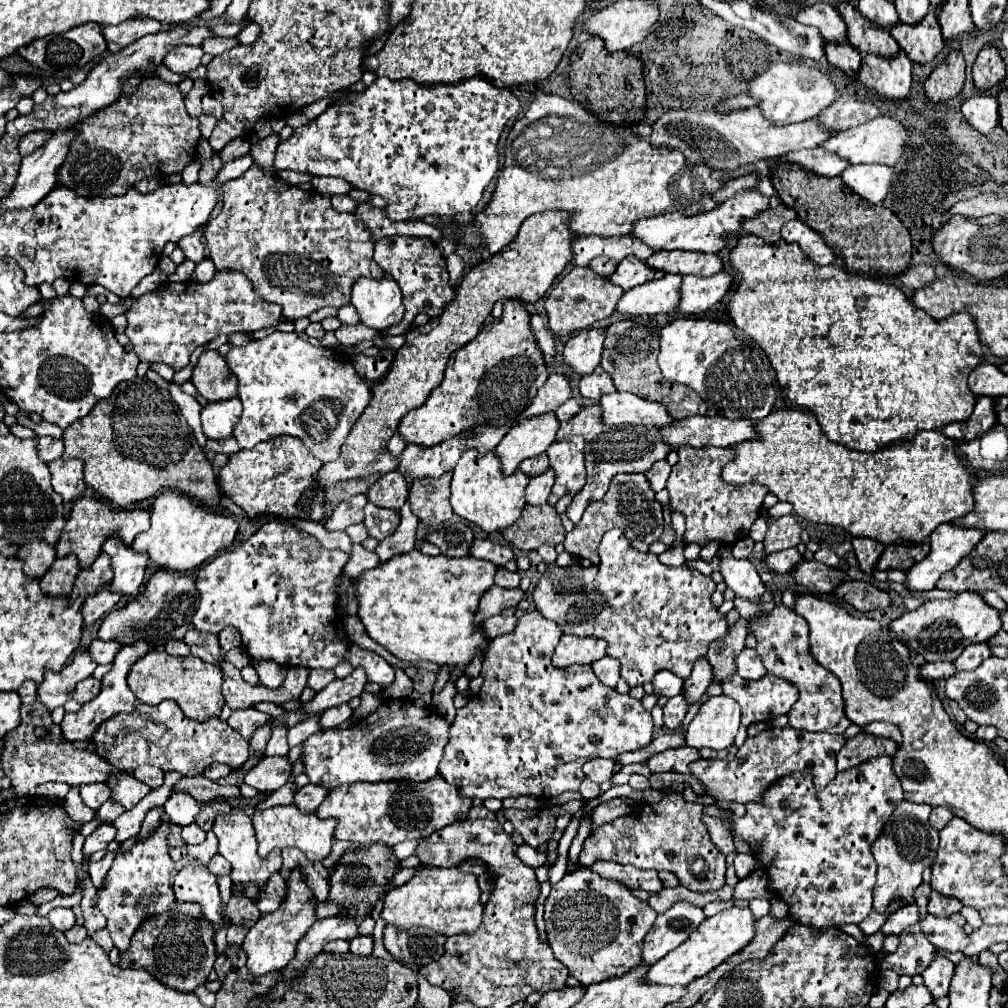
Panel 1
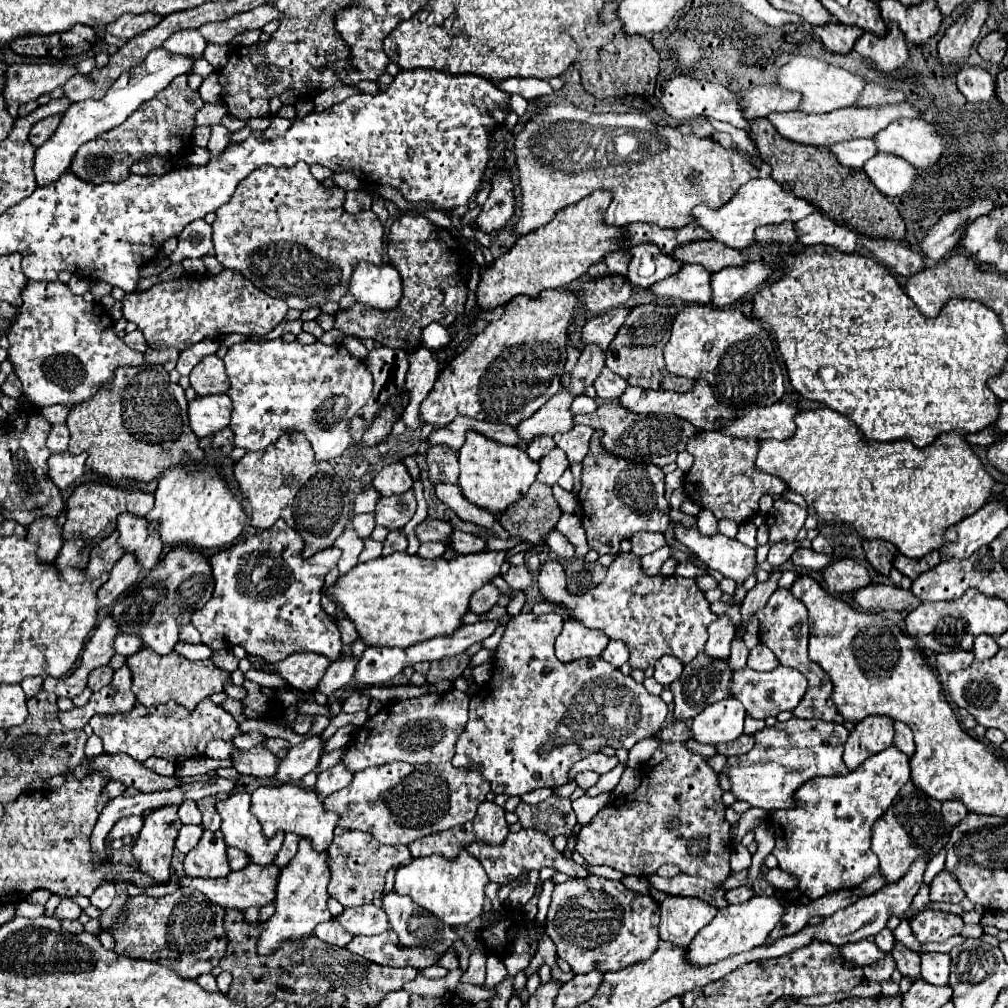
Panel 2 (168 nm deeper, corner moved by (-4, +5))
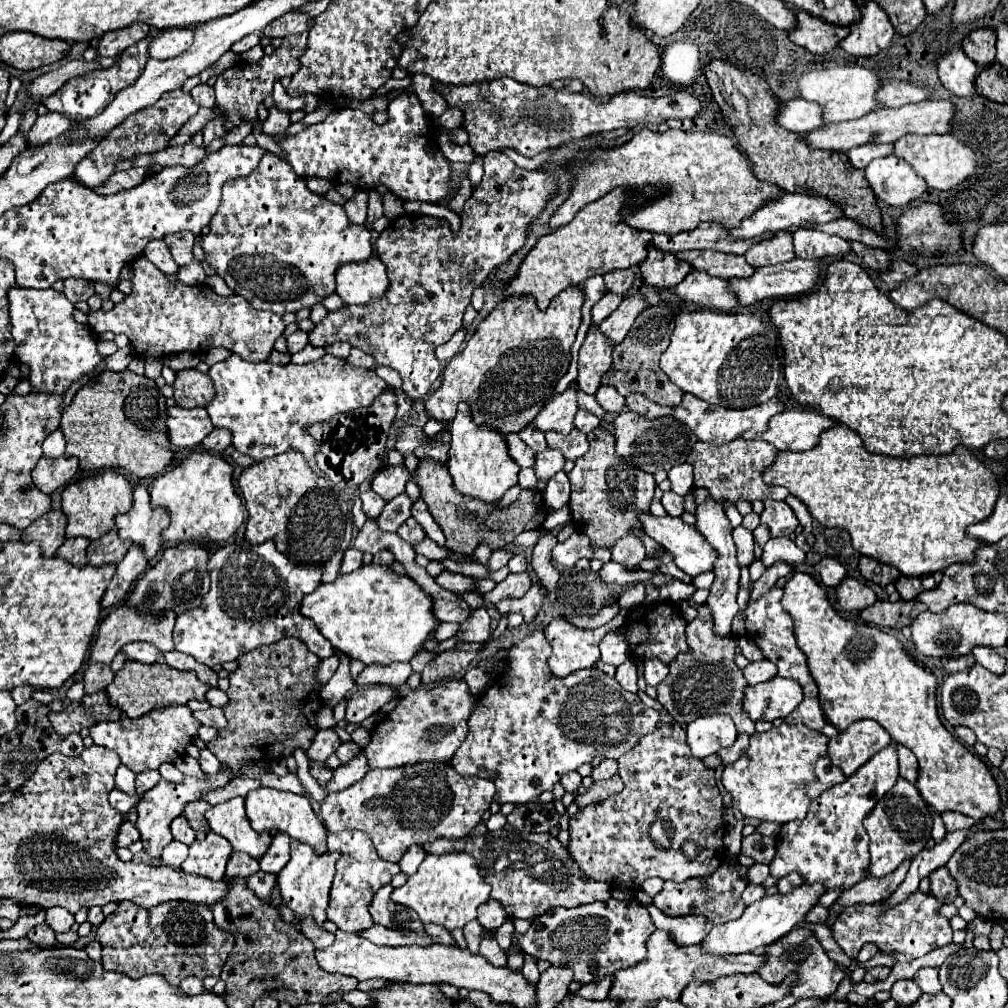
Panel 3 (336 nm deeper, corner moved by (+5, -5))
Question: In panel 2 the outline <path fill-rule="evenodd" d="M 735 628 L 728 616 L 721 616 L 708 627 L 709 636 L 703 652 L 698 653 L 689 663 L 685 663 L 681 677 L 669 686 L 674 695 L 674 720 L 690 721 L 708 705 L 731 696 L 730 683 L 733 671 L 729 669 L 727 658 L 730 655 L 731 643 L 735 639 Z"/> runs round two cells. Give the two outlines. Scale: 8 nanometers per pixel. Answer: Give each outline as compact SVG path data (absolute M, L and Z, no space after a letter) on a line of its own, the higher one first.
M721 616L708 627L708 640L703 652L712 659L727 659L730 655L731 643L735 639L735 626L728 616Z
M700 652L692 661L685 663L681 677L669 686L669 690L674 695L674 720L690 721L706 709L708 705L725 699L725 697L730 697L732 672L729 669L727 659L712 659L712 657L708 657L707 652Z

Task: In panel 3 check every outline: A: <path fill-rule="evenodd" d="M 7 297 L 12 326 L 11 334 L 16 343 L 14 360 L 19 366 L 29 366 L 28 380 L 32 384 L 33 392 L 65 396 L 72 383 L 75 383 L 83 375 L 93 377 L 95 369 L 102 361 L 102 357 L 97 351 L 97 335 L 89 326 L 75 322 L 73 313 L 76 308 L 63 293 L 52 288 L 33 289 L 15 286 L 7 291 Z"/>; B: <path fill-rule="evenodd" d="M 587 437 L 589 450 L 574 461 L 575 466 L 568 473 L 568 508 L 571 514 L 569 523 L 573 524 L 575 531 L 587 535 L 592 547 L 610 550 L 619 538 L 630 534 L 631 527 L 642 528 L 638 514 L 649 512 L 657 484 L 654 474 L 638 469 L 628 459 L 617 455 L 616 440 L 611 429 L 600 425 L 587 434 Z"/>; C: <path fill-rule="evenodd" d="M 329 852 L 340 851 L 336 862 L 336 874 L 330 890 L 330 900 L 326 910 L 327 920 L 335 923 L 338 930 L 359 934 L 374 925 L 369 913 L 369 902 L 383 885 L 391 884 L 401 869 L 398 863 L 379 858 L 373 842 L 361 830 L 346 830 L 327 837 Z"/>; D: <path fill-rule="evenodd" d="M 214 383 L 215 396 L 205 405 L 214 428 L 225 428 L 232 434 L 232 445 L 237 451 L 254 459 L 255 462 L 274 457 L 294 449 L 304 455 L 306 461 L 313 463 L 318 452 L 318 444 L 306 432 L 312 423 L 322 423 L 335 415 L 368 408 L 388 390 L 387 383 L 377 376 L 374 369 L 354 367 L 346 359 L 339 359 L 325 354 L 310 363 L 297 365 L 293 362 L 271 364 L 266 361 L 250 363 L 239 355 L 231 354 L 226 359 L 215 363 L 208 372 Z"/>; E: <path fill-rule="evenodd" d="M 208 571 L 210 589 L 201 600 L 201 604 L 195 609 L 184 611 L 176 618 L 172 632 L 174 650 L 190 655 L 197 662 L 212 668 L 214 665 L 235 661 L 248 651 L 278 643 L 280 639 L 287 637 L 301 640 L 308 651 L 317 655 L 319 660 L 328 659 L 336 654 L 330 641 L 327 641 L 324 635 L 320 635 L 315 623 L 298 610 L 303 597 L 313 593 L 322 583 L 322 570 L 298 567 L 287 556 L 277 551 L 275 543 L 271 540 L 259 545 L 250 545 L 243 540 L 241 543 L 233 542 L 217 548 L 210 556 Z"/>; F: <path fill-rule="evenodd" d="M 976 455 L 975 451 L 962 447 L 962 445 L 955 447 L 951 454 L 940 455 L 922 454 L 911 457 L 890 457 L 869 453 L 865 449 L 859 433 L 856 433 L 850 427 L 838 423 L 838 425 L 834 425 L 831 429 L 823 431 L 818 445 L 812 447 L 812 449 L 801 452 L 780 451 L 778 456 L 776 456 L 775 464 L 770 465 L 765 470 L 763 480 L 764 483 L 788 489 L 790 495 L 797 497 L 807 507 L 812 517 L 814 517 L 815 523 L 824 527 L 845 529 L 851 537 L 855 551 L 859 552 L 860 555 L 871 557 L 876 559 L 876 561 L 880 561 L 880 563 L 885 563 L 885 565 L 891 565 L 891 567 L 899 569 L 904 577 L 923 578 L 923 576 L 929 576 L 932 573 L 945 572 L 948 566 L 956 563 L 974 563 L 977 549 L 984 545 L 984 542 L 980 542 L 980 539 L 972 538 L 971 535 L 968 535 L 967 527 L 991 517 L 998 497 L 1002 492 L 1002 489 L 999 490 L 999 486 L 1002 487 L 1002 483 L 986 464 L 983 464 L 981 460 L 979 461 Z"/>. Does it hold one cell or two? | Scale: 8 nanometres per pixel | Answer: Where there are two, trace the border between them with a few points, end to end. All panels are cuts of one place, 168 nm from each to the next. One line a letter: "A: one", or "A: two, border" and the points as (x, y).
A: one
B: one
C: one
D: one
E: one
F: one

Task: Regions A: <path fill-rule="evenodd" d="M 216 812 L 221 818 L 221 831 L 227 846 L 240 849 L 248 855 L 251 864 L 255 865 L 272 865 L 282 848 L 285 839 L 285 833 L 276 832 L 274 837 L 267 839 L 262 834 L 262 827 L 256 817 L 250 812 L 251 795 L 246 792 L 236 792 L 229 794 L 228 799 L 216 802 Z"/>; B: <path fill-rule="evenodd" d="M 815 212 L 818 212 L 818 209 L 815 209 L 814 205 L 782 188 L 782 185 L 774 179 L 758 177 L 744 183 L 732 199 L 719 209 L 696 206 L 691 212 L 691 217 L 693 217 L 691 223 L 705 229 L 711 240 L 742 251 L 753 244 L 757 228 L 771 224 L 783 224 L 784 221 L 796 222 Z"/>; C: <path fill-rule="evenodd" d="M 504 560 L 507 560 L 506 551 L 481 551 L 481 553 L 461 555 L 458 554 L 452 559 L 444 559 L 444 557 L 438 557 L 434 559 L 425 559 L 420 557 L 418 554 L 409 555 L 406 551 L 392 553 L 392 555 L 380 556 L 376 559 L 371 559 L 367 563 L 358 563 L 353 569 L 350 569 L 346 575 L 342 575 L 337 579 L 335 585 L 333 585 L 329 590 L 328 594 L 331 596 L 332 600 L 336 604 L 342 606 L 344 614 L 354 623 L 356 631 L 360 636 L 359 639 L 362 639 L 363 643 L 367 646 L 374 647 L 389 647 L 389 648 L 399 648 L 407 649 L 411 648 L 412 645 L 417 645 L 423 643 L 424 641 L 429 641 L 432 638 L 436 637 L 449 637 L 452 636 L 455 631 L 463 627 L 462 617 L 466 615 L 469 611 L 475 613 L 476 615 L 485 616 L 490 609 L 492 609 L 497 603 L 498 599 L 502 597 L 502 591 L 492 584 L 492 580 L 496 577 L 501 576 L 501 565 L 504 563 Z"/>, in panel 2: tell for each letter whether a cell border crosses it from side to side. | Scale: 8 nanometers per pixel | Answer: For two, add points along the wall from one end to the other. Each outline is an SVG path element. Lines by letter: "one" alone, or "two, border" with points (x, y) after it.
A: one
B: one
C: two, border (491, 582), (482, 585), (471, 595), (468, 602), (469, 609)

